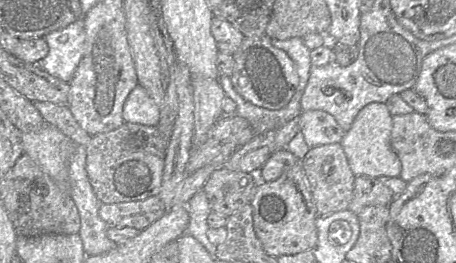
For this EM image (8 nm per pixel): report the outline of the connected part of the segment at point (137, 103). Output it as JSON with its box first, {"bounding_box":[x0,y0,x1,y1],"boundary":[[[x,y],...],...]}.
{"bounding_box":[123,84,160,126],"boundary":[[[138,84],[131,91],[124,104],[123,119],[126,123],[158,126],[160,108],[150,97],[146,89]]]}

